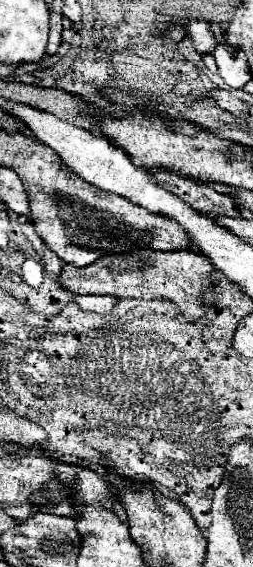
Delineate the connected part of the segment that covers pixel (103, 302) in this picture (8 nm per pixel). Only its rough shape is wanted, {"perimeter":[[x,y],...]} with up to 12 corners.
{"perimeter":[[78,295],[82,311],[108,315],[118,297],[114,295]]}

